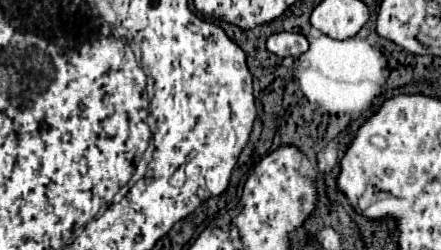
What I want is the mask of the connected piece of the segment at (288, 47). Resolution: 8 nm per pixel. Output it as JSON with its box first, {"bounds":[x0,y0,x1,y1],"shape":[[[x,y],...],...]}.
{"bounds":[266,33,308,58],"shape":[[[301,33],[272,36],[272,38],[268,38],[266,48],[280,58],[296,58],[296,56],[300,56],[300,54],[304,54],[308,50],[308,40]]]}

